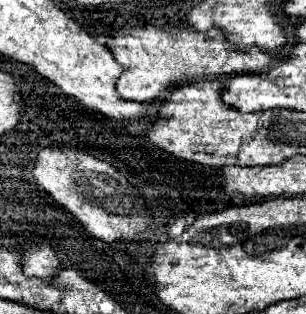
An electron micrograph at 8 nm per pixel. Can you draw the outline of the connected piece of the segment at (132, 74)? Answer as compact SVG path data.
M127 28L115 32L107 48L123 66L123 74L119 76L115 88L121 98L133 102L153 102L165 96L173 84L181 84L185 80L221 78L247 72L257 74L267 70L267 64L273 60L273 56L259 48L239 48L227 40L209 40L203 32L187 28Z

